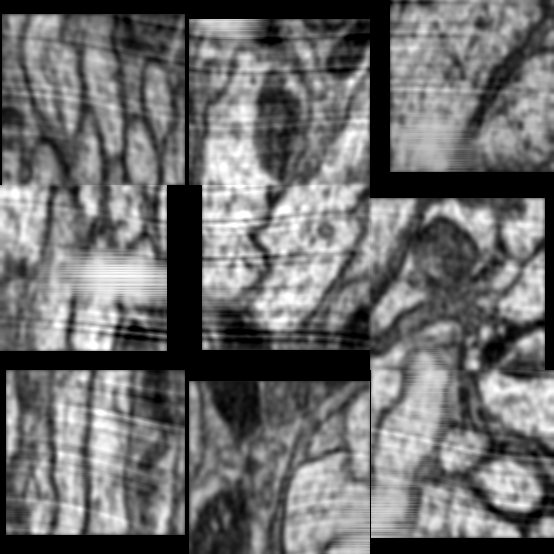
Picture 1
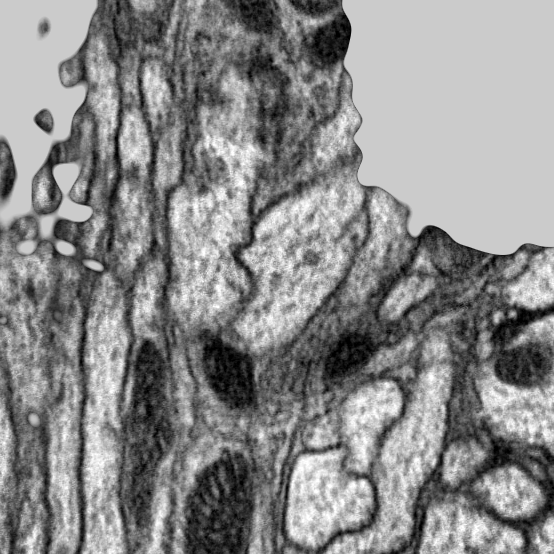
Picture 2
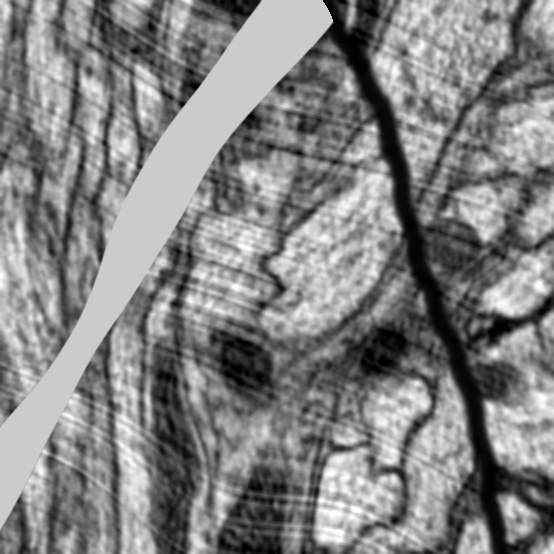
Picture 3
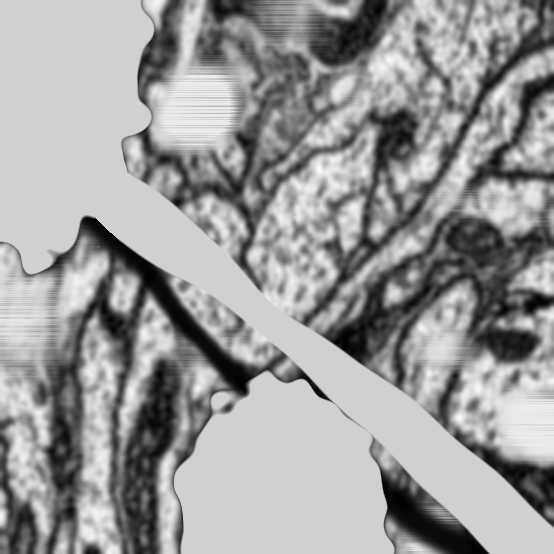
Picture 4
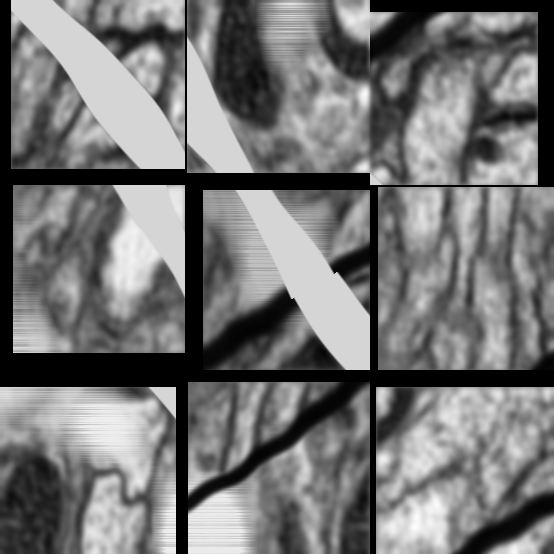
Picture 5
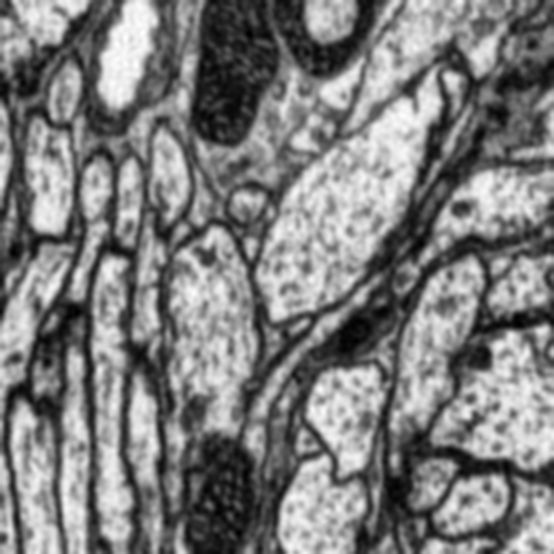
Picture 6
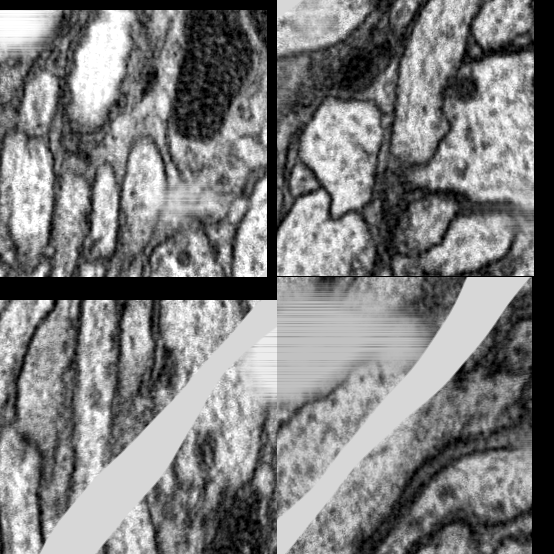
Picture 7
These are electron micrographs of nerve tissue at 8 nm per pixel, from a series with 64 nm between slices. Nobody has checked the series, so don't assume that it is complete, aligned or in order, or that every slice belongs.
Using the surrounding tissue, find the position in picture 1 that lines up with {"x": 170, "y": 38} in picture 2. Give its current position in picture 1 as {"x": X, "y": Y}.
{"x": 174, "y": 60}

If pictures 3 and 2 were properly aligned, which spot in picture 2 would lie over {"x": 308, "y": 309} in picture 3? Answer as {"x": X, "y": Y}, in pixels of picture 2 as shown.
{"x": 279, "y": 309}

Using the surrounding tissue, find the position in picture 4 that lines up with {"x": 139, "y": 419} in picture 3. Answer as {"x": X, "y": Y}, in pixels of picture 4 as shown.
{"x": 115, "y": 408}

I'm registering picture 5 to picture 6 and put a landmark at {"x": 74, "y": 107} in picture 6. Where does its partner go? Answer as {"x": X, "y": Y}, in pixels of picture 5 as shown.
{"x": 72, "y": 322}

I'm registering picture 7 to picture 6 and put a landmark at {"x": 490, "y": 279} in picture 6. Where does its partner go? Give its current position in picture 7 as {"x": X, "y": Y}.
{"x": 478, "y": 7}

